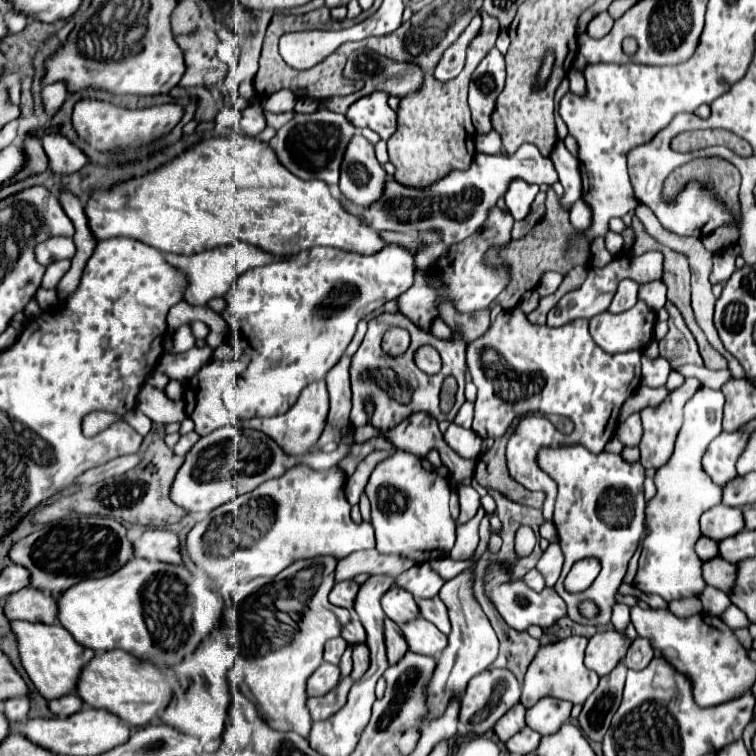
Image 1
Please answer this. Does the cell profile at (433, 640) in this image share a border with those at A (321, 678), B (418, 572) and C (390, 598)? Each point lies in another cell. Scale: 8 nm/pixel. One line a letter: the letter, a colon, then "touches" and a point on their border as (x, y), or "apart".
A: apart
B: apart
C: touches (410, 620)

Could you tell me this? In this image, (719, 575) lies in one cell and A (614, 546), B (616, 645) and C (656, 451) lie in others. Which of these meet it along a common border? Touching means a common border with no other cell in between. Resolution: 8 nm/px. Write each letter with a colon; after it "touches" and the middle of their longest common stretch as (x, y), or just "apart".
A: apart
B: apart
C: apart

